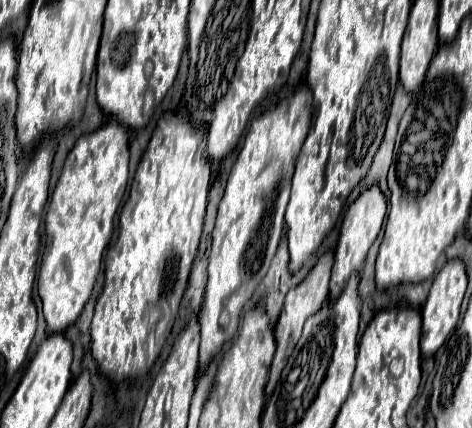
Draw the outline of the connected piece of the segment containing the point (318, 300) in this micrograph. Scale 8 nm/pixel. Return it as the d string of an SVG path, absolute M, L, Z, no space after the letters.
M326 251L318 263L314 265L314 269L310 271L310 275L294 289L288 291L286 295L286 301L284 301L284 309L280 313L280 319L278 319L278 325L274 329L274 335L276 335L276 355L274 355L274 361L272 361L272 367L270 367L270 379L268 379L268 385L266 385L266 391L268 395L272 395L278 379L280 379L280 373L282 369L286 367L288 363L288 357L292 355L300 335L302 335L302 327L306 323L308 317L312 317L314 313L318 313L328 297L328 283L330 283L330 271L332 271L332 263L334 263L334 253L332 251Z

